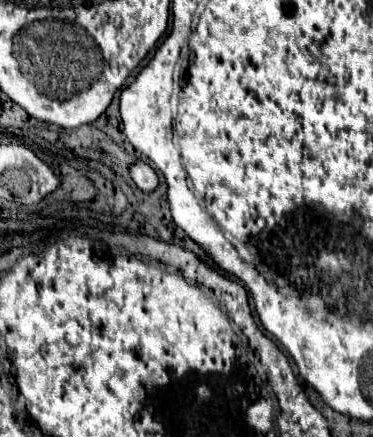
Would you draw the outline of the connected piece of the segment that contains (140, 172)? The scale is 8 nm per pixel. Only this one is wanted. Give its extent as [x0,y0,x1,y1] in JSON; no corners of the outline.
[131,162,159,192]

